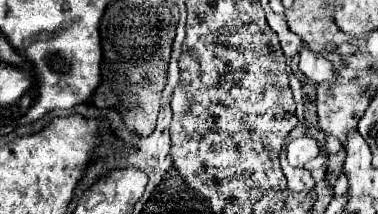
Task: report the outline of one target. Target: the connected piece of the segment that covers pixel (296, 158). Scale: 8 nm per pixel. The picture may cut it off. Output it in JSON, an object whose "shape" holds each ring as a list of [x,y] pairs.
{"shape":[[[298,137],[298,139],[290,139],[288,147],[286,147],[286,155],[288,155],[288,163],[294,167],[304,167],[306,161],[314,159],[318,155],[318,143],[312,137]]]}

